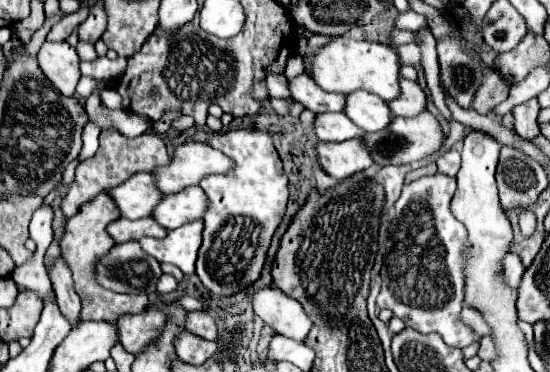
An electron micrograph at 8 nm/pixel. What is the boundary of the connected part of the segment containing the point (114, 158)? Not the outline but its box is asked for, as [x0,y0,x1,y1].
[59,131,169,217]

